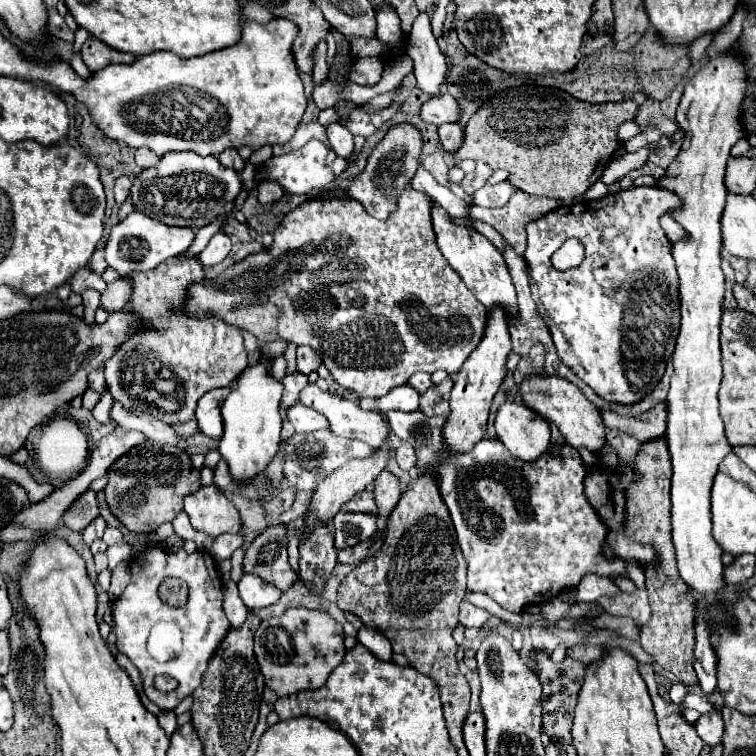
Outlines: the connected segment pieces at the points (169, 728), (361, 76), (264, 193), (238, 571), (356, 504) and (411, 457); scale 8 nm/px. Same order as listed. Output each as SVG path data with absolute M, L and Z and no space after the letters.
M161 711L161 713L157 715L157 719L159 719L161 729L165 729L167 737L169 737L169 735L177 729L177 723L175 723L175 713L173 713L173 711Z
M363 57L363 59L355 61L349 79L353 83L371 87L371 85L379 83L383 69L385 69L385 63L381 63L381 59L377 59L377 57Z
M263 181L261 185L257 185L257 199L261 205L269 205L269 203L277 203L283 197L283 189L277 187L277 183L273 181Z
M239 547L235 553L231 556L231 575L243 575L243 553L245 553L245 547Z
M369 489L361 491L361 495L353 497L353 501L349 501L349 503L343 505L343 511L349 511L349 513L369 513L369 515L377 515L377 505L375 505L373 493L371 493Z
M401 441L401 443L399 443L399 447L395 449L395 459L397 459L399 467L401 467L401 469L405 469L405 471L411 471L411 469L417 465L415 449L413 449L413 445L411 445L411 443L405 443L405 441Z

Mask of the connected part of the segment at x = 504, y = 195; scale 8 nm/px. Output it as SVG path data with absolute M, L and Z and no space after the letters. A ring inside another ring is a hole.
M509 181L497 183L497 185L483 185L475 191L473 203L481 207L501 207L507 203L507 199L513 195L515 187Z

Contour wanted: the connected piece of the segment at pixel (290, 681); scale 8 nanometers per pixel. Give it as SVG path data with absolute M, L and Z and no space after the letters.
M297 607L263 621L255 633L255 657L265 675L267 687L279 697L305 689L319 689L325 685L331 671L343 661L343 637L343 627L325 611Z

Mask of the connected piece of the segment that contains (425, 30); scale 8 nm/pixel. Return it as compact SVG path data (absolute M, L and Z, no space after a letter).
M421 13L411 29L411 35L407 39L407 49L405 53L413 59L415 63L415 77L417 85L423 93L429 97L439 97L441 87L445 83L445 55L441 53L433 33L431 33L431 17L427 13Z

